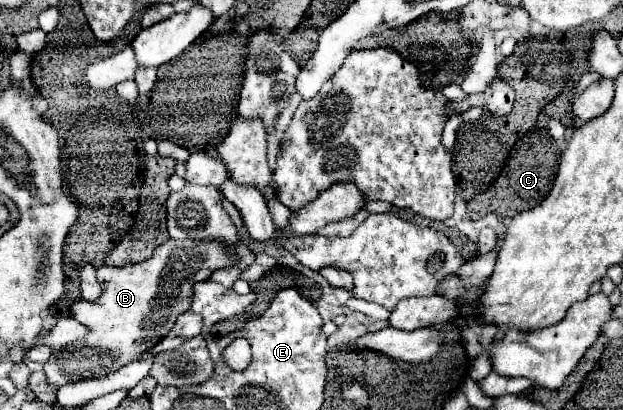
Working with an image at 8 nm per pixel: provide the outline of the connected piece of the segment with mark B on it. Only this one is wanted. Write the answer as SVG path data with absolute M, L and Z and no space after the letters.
M222 200L224 209L228 211L232 223L236 225L240 241L228 249L224 241L166 241L158 245L154 257L142 263L132 263L124 267L102 267L98 271L98 281L104 289L102 297L96 303L78 301L72 307L72 315L90 329L90 335L84 341L70 345L66 351L56 353L44 367L44 373L54 387L62 387L70 381L90 379L104 375L108 371L116 371L122 365L128 365L142 351L156 345L168 329L176 323L176 317L190 309L194 297L194 283L206 281L214 269L224 269L238 263L238 247L246 245L254 255L258 253L254 247L258 241L248 237L244 229L244 219L240 211L230 201Z

